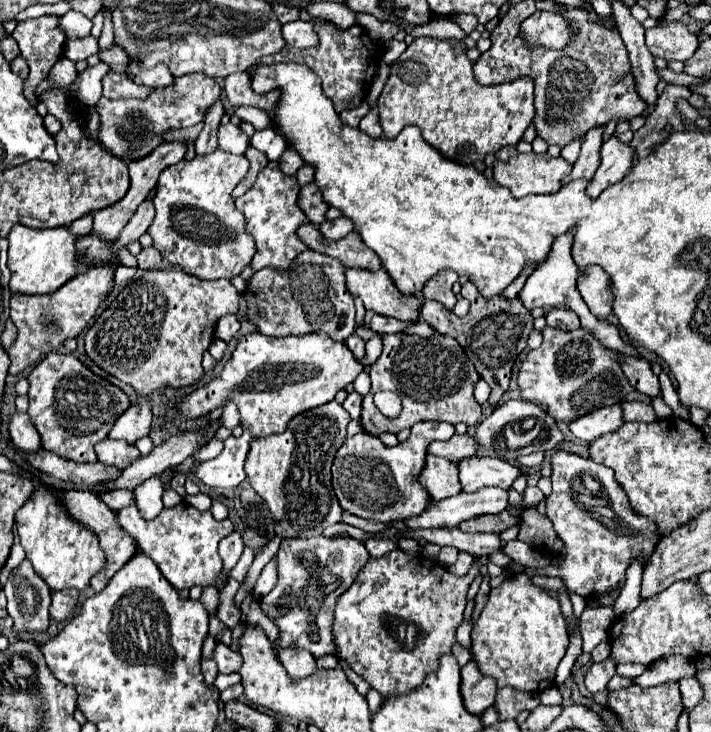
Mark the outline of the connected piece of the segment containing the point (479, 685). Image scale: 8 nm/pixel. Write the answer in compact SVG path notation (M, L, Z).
M469 660L461 668L461 692L469 712L475 712L481 716L495 702L497 684L495 684L495 678L479 670L475 660Z

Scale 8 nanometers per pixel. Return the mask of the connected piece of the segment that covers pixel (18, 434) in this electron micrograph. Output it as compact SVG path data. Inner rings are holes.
M15 412L11 422L9 422L9 432L11 432L11 440L13 444L27 452L27 454L35 454L41 450L41 436L39 432L35 430L35 426L31 424L29 416L27 414L21 414L21 412Z

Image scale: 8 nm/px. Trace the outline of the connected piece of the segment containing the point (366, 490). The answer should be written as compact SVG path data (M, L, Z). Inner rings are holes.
M419 422L411 428L411 436L389 448L377 436L367 432L359 432L345 440L345 444L337 450L333 460L333 480L331 486L339 504L345 512L375 520L375 522L391 522L403 520L407 516L417 516L423 512L423 506L429 504L429 494L417 482L417 476L425 464L427 444L433 440L447 440L455 432L453 424L447 422Z

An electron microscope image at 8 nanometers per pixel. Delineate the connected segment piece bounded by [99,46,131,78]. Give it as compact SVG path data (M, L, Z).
M113 46L113 48L109 48L109 50L99 50L99 58L101 58L101 62L105 62L105 64L111 68L111 72L125 74L127 78L131 78L129 72L127 72L129 60L125 58L125 52L123 52L119 46Z

